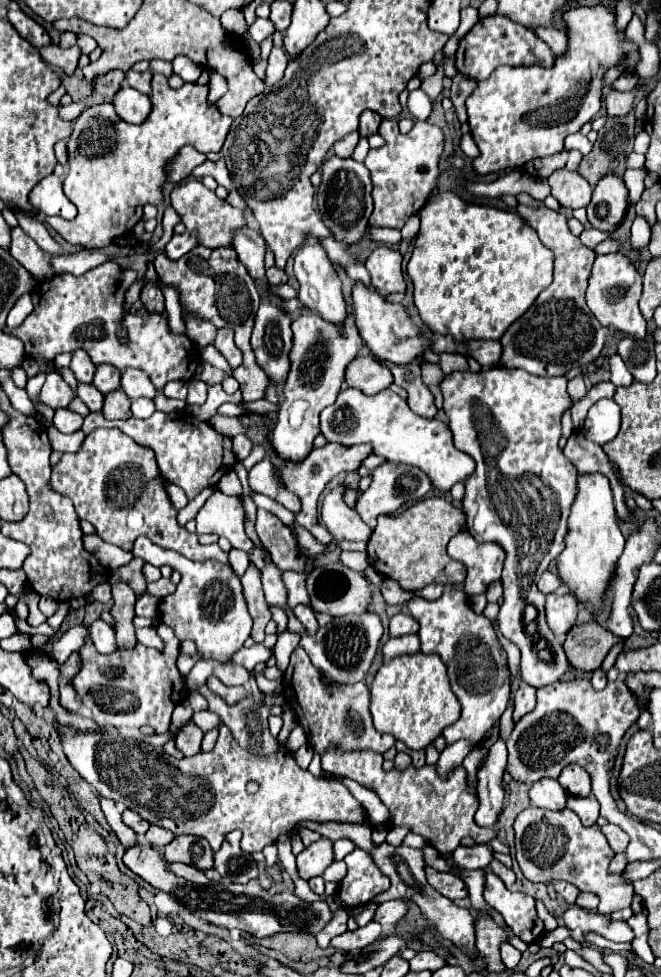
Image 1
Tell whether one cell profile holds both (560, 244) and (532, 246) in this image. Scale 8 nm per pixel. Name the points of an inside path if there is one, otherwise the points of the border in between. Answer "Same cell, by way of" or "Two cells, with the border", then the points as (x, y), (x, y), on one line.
Two cells, with the border (535, 301), (537, 296), (547, 286), (552, 284), (555, 255), (550, 248), (547, 248), (539, 240), (537, 231), (517, 213)

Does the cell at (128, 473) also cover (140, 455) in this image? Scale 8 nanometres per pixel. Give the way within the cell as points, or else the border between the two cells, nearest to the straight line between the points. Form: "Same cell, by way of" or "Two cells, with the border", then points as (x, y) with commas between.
Same cell, by way of (136, 464)

